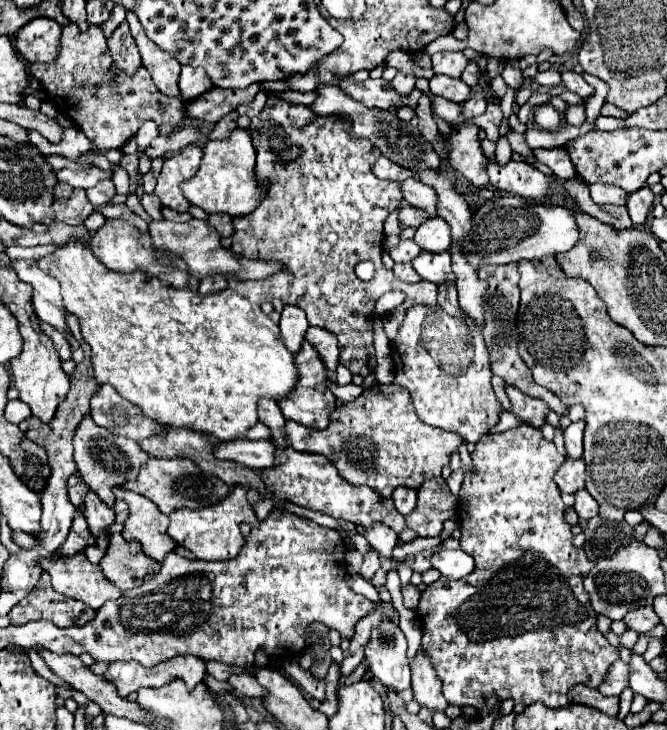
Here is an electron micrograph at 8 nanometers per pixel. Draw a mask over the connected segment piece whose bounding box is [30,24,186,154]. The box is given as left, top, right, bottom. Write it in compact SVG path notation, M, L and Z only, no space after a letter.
M68 24L62 28L58 58L50 64L30 66L30 74L42 82L42 88L48 92L50 102L58 108L58 114L68 116L86 134L86 138L92 142L94 154L104 154L112 148L120 150L146 120L154 120L158 126L178 126L184 122L186 102L160 92L144 66L132 78L116 76L110 84L110 64L112 58L100 26L90 26L86 32L82 32L76 24Z

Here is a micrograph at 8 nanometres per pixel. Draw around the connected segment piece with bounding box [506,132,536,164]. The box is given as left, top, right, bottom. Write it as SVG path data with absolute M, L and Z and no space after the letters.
M510 132L506 138L508 138L510 146L512 146L512 152L518 152L518 154L520 154L520 156L524 156L524 158L526 158L526 162L530 162L530 164L534 164L534 162L536 162L534 152L528 148L528 144L526 144L526 140L524 140L524 134Z

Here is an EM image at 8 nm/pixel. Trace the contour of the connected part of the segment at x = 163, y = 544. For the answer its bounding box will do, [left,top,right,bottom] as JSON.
[114,488,176,562]

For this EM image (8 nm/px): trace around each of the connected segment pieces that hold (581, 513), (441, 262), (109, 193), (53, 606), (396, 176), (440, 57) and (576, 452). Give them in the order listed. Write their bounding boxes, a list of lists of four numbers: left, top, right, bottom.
[[574,490,598,520],[412,252,456,284],[86,180,116,208],[8,573,96,628],[372,156,414,180],[432,52,468,78],[564,420,584,458]]

